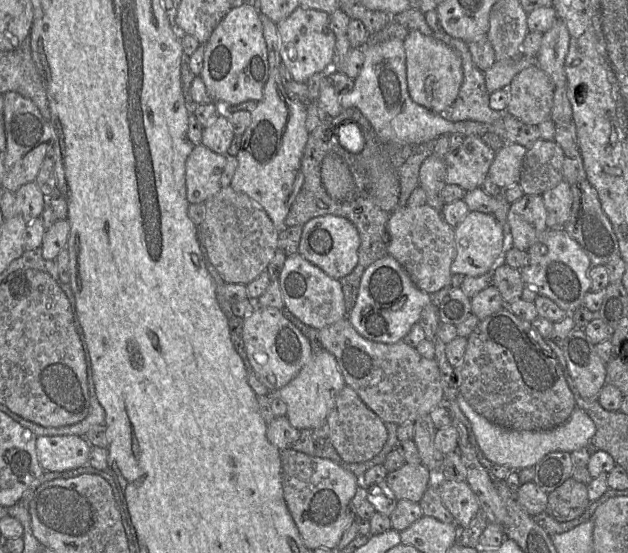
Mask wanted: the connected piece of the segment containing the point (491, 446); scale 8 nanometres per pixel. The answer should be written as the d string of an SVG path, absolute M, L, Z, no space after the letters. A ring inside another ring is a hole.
M459 393L457 396L459 408L471 423L478 446L484 456L493 464L506 466L512 471L519 471L535 466L544 456L552 452L569 452L586 448L596 433L596 426L588 414L578 408L573 410L569 419L563 424L544 431L516 431L509 430L491 423L475 412Z

